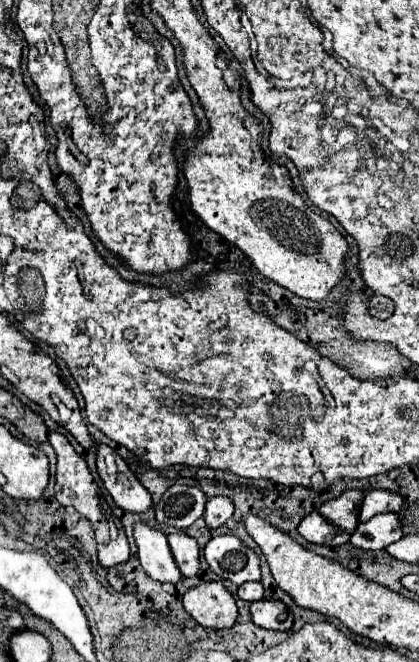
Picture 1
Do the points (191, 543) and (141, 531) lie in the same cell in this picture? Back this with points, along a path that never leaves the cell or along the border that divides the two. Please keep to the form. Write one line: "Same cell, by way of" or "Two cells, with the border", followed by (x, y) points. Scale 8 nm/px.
Two cells, with the border (167, 536), (171, 552), (173, 553), (173, 558), (175, 559), (176, 565), (179, 567), (182, 577)

